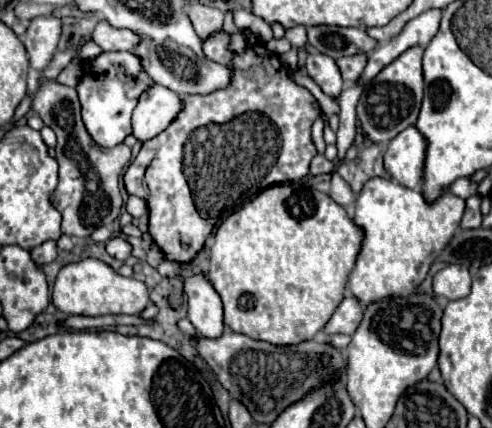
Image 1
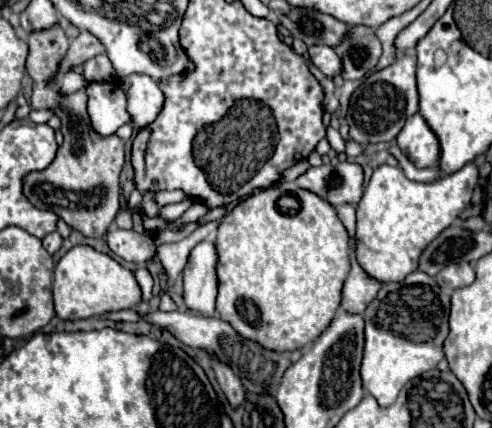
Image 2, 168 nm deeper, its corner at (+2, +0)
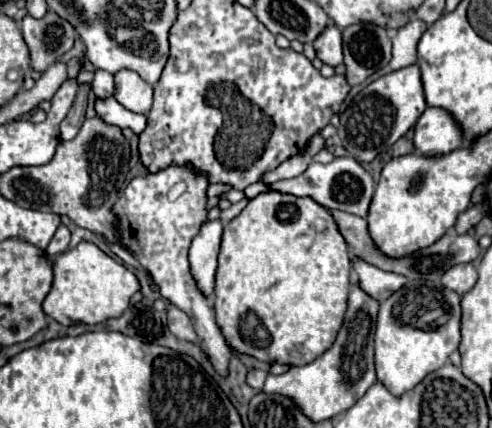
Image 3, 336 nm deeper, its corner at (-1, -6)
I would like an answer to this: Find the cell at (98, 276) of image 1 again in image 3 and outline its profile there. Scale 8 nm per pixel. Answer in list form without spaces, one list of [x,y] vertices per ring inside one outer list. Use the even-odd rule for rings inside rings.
[[[80,242],[76,248],[58,254],[52,262],[52,272],[52,290],[44,298],[42,310],[46,316],[64,326],[72,326],[78,322],[100,324],[116,318],[128,308],[132,294],[140,290],[138,278],[92,242]]]

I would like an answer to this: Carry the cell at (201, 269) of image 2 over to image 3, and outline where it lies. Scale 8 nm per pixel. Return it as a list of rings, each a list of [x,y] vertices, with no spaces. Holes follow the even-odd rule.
[[[208,220],[202,224],[198,236],[192,240],[192,246],[190,246],[192,274],[200,286],[200,292],[204,292],[206,296],[210,296],[214,290],[220,238],[222,238],[222,222]]]

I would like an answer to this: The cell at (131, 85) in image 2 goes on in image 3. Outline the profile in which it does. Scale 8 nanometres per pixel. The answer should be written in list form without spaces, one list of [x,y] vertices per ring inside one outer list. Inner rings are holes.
[[[118,70],[114,74],[114,98],[128,110],[146,114],[152,106],[152,86],[144,82],[134,70]]]

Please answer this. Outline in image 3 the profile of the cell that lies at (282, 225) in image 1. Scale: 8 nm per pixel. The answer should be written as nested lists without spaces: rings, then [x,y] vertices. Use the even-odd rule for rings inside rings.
[[[262,192],[256,198],[252,198],[246,208],[232,218],[224,226],[224,236],[220,244],[220,254],[218,254],[218,270],[216,270],[216,286],[214,286],[214,312],[218,316],[218,326],[232,350],[238,354],[252,356],[262,362],[278,362],[286,366],[304,366],[312,360],[316,360],[320,354],[324,354],[336,340],[336,334],[342,326],[344,312],[346,312],[346,302],[348,302],[348,292],[350,288],[350,257],[348,246],[342,238],[342,234],[336,230],[336,222],[332,222],[332,216],[324,206],[314,202],[312,198],[298,198],[292,194],[280,194],[280,192]]]

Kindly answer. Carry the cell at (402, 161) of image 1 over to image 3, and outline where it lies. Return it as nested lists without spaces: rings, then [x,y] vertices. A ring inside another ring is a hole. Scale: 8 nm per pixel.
[[[426,108],[416,122],[414,144],[420,154],[448,154],[464,144],[462,128],[444,108]]]

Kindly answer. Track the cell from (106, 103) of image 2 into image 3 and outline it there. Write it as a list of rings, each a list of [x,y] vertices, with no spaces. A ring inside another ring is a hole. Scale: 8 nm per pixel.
[[[116,98],[96,100],[96,112],[100,118],[104,118],[104,122],[120,126],[120,128],[130,128],[136,134],[140,134],[146,126],[144,114],[136,114],[136,112],[126,110],[122,104],[116,102]]]

